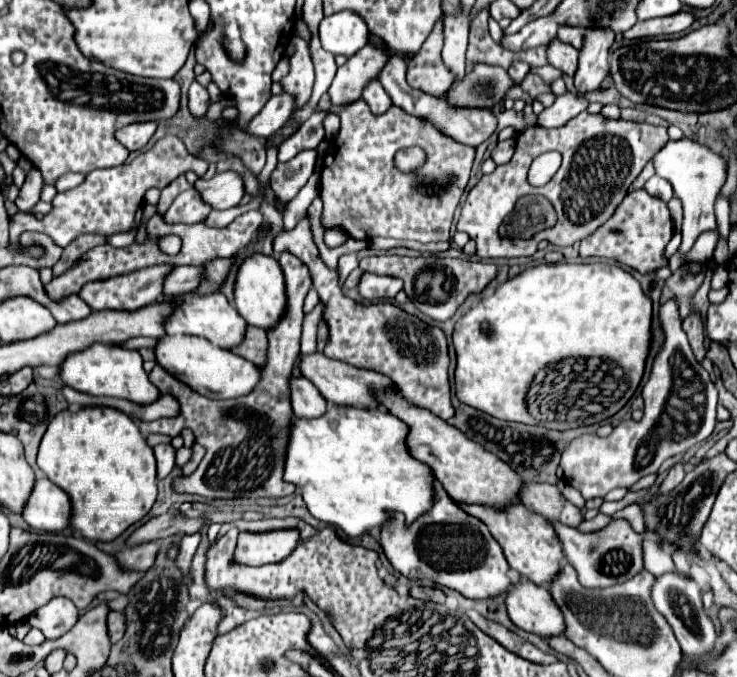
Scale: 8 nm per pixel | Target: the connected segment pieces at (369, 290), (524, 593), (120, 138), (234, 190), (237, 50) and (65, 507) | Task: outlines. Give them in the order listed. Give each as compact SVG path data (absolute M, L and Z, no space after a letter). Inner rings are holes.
M365 272L359 282L359 292L365 300L393 300L401 288L403 282L399 278L373 276L369 272Z
M525 578L507 590L505 608L515 626L543 638L561 634L565 626L561 610L557 610L557 606L553 606L553 598L549 598L549 590Z
M157 122L129 124L129 126L123 126L115 132L115 140L119 144L123 144L129 152L137 152L149 142L149 138L155 134L155 130L157 130Z
M221 172L213 176L211 180L197 180L193 186L201 200L209 204L213 210L227 210L233 208L241 202L245 190L243 190L243 180L235 172Z
M225 36L223 46L225 46L225 52L229 54L229 58L233 62L243 62L243 58L247 54L247 46L245 46L241 36Z
M37 478L21 516L33 530L61 532L69 524L69 498L47 478Z

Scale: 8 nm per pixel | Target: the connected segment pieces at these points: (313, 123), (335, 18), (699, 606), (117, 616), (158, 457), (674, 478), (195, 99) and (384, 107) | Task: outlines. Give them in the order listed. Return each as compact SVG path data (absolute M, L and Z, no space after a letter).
M317 111L309 120L301 124L301 130L289 138L289 142L281 144L279 148L279 162L289 162L303 150L317 150L319 142L325 138L323 120L328 115L325 111Z
M351 10L325 16L319 24L319 36L325 50L331 54L353 56L369 42L369 30L365 20Z
M677 570L657 576L655 584L651 588L651 600L653 600L655 610L673 628L673 632L677 636L677 642L679 642L679 646L681 646L685 656L697 658L697 656L701 656L701 654L705 654L705 652L709 652L713 648L717 632L715 632L713 622L705 614L705 608L703 608L703 602L701 602L699 584L691 576L685 576L685 574L677 572Z
M111 612L109 614L109 620L107 620L107 626L109 626L109 636L111 636L111 642L119 642L125 634L125 628L127 628L127 618L123 612Z
M157 444L153 452L157 464L157 478L161 480L169 476L175 466L175 448L171 444Z
M675 464L675 466L669 470L669 476L667 476L667 478L663 480L663 484L659 486L657 494L667 494L667 492L671 492L671 490L683 480L683 476L685 476L683 464Z
M193 82L189 88L189 112L195 118L205 118L209 104L211 104L211 100L209 100L207 90L203 86L199 86L197 82Z
M379 80L369 82L363 88L363 96L361 98L369 104L369 108L371 108L373 114L385 114L391 108L391 104L393 104L391 98L389 98L389 94L383 90L383 86L381 86Z

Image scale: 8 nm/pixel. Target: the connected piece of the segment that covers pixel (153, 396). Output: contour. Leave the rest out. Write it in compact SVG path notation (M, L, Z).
M95 342L81 352L69 354L59 366L59 378L65 386L91 394L91 396L115 396L127 398L135 404L151 404L159 398L157 388L149 382L147 372L143 370L143 360L137 350L123 348L119 344Z

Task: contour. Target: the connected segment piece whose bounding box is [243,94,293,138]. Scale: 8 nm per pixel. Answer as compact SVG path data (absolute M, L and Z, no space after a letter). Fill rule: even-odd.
M289 94L273 96L263 106L261 114L257 114L253 122L243 128L243 132L255 138L269 138L269 134L275 134L285 124L289 114L293 114L293 98L289 98Z

